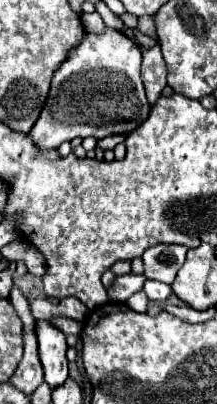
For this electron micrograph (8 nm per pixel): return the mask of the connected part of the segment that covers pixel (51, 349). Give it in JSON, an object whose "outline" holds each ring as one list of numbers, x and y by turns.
{"outline":[[37,322,37,338,39,338,39,356,45,370,45,382,51,388,61,386,67,380,67,344,65,334,53,328,49,322]]}

